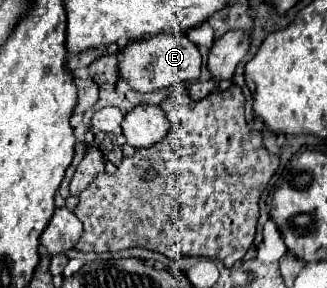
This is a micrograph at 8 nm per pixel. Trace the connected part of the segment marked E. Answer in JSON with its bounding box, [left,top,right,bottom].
[120,33,200,93]

